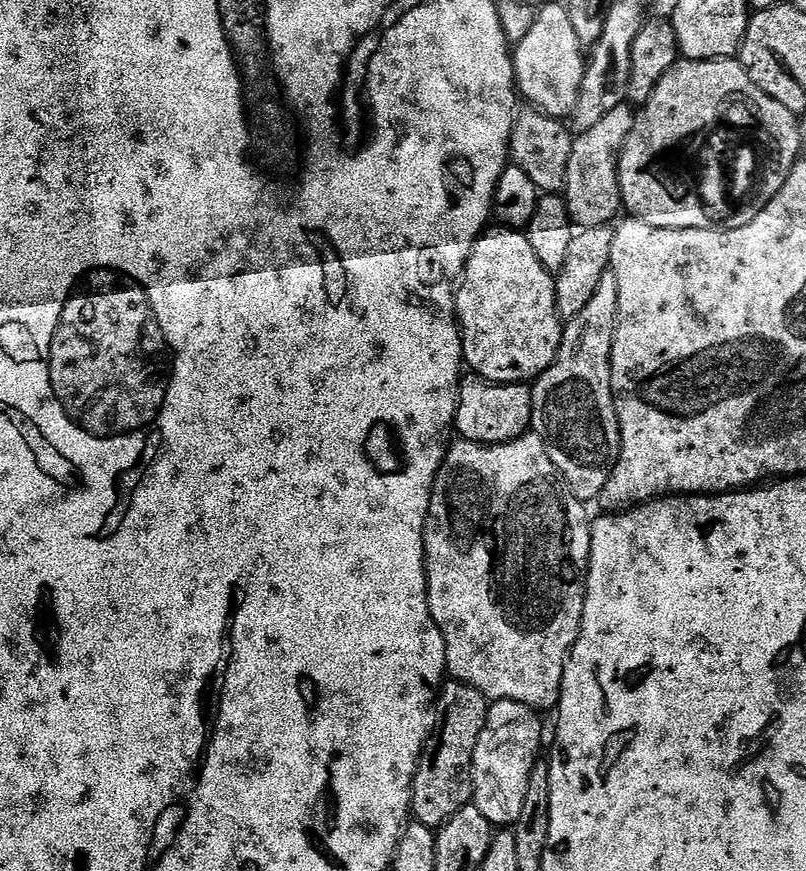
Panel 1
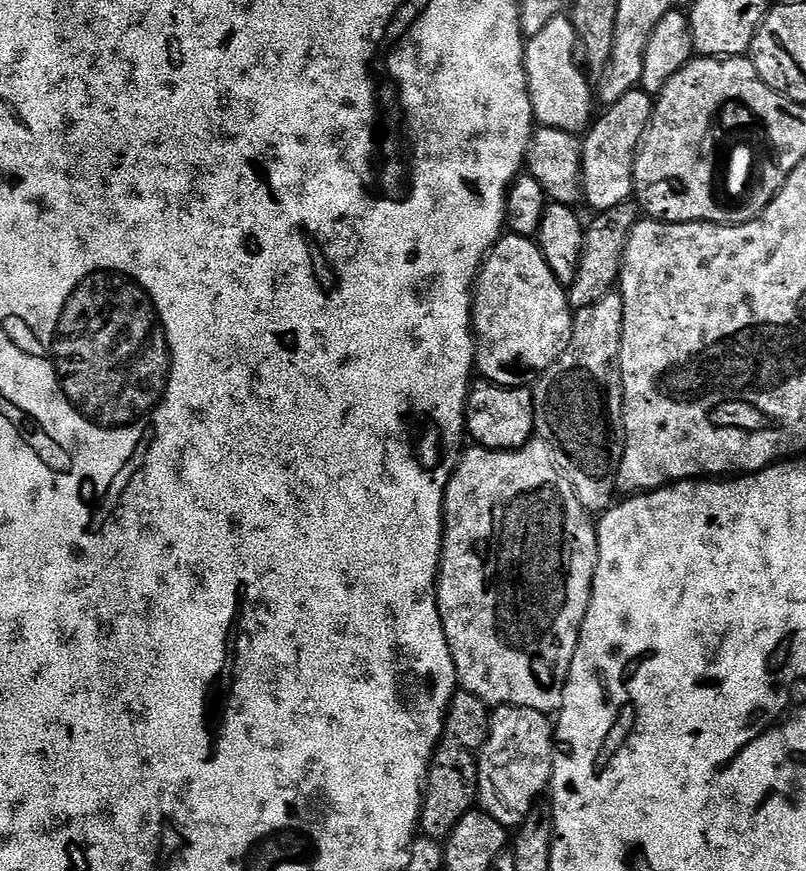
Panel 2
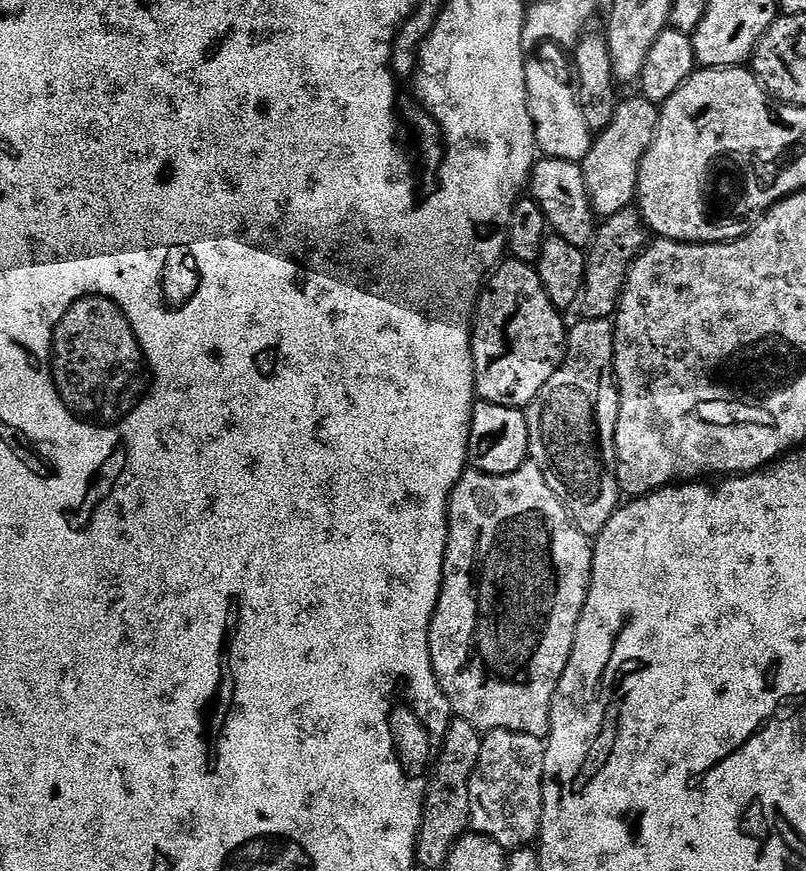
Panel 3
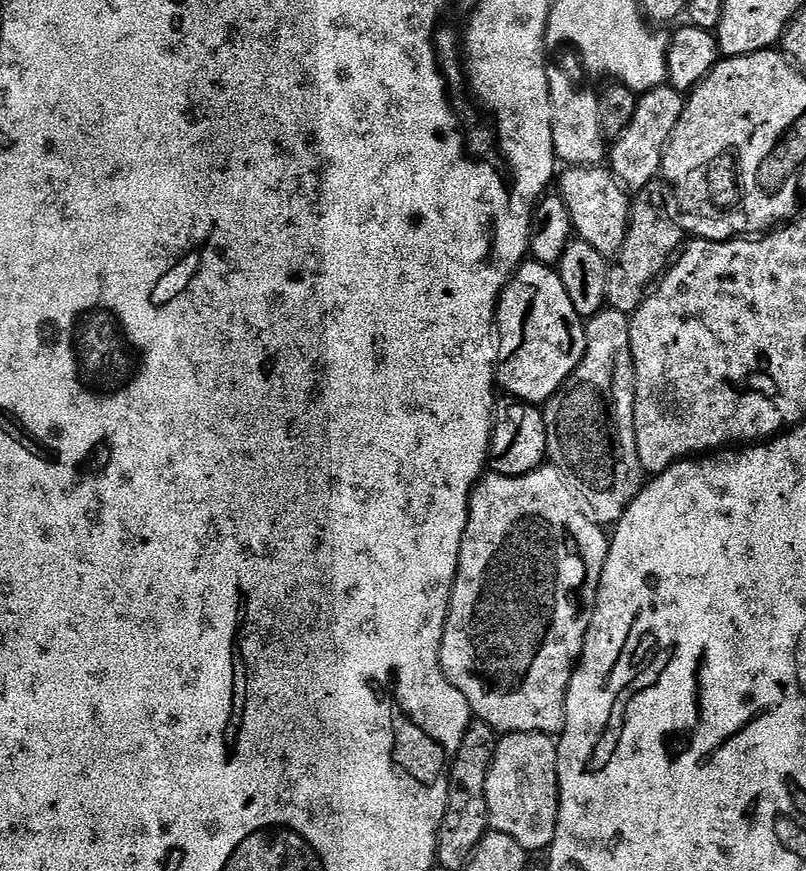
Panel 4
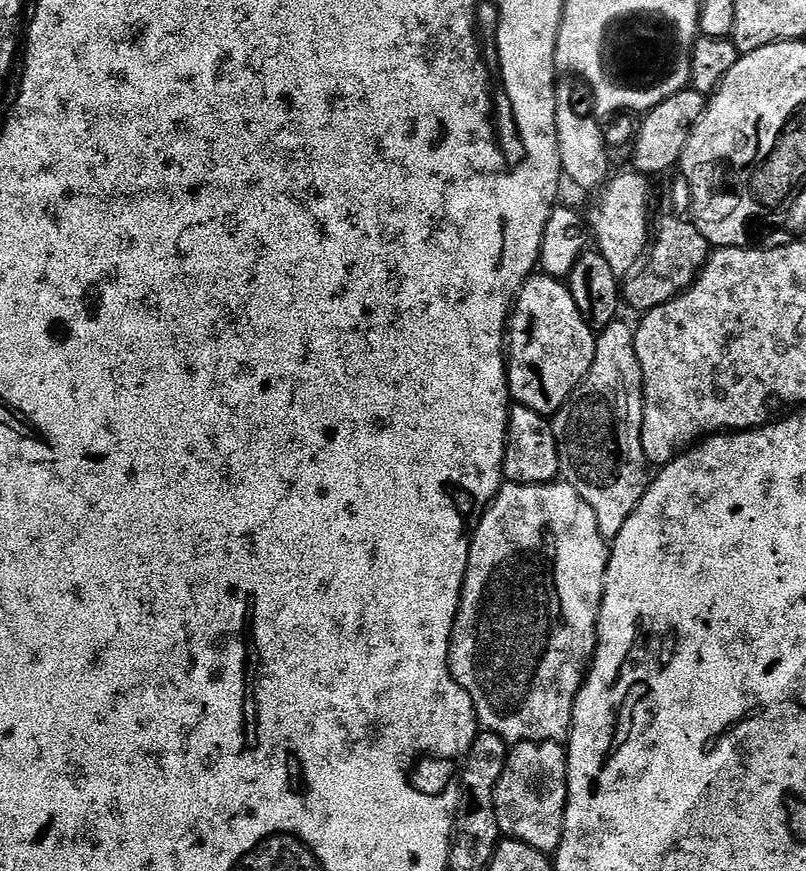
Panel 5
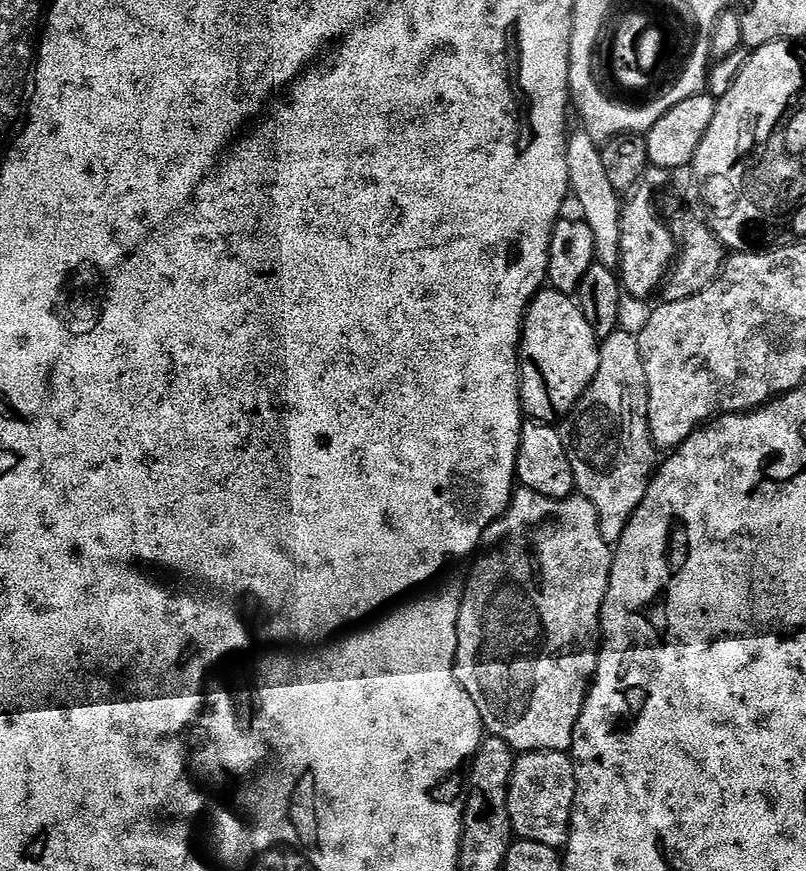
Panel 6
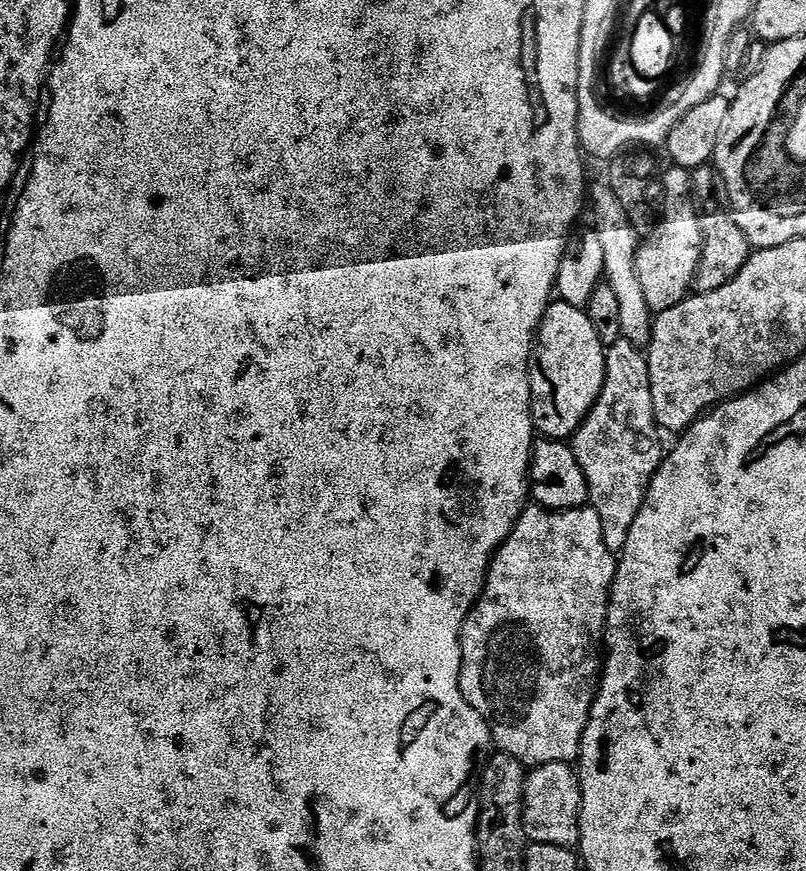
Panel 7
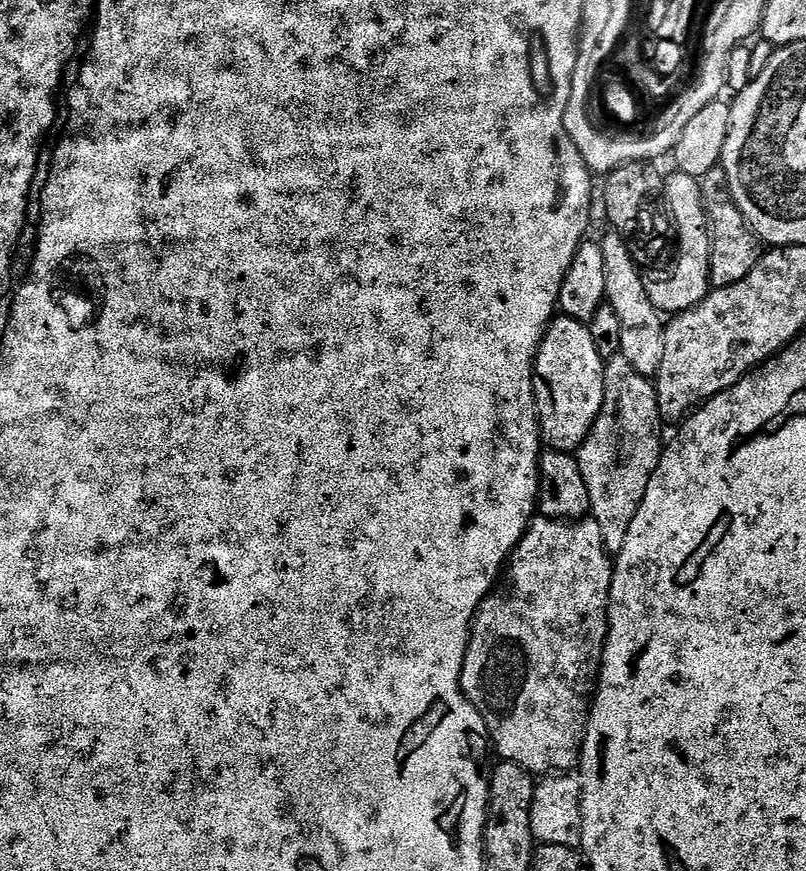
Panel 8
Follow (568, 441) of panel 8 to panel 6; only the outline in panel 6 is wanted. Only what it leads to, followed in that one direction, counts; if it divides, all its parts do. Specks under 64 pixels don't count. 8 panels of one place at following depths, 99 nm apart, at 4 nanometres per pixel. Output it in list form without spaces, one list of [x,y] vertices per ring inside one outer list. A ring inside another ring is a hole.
[[[548,286],[536,293],[520,334],[520,402],[533,421],[556,422],[580,403],[598,374],[601,341],[569,293]]]

